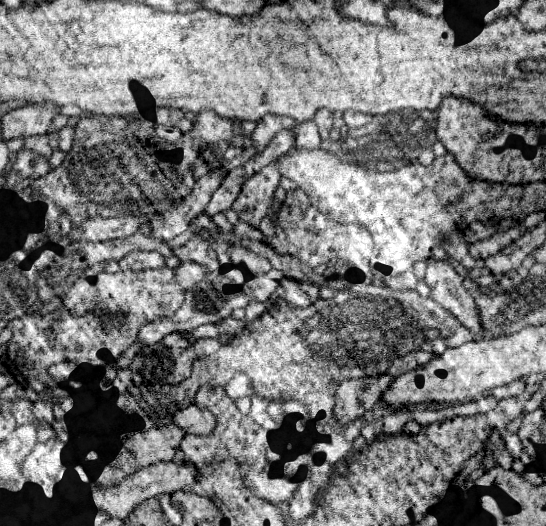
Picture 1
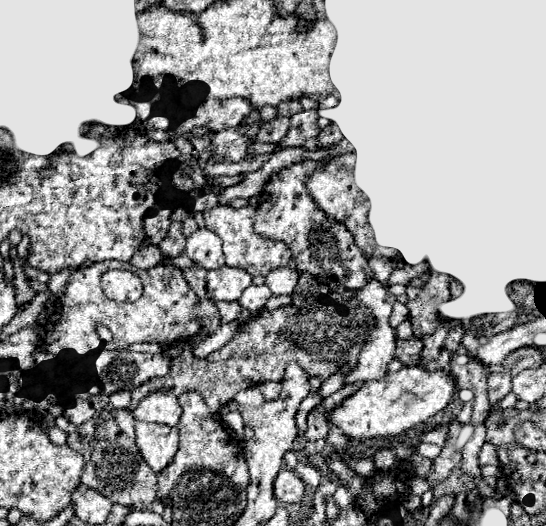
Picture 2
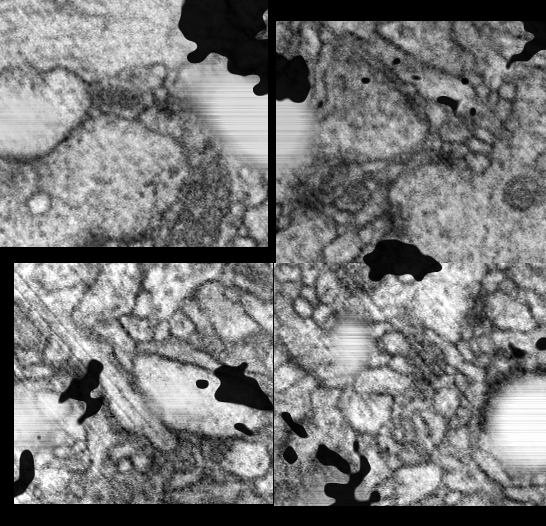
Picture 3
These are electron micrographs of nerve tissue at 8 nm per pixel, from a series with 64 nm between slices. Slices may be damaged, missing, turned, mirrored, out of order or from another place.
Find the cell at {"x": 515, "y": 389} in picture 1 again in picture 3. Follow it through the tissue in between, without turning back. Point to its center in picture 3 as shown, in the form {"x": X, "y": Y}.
{"x": 56, "y": 352}

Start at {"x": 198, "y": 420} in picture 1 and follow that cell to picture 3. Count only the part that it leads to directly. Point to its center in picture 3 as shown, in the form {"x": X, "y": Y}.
{"x": 370, "y": 380}

